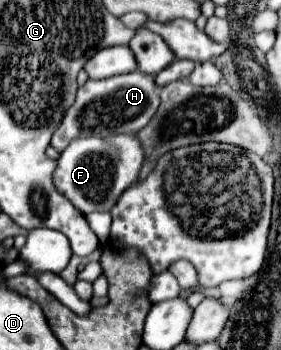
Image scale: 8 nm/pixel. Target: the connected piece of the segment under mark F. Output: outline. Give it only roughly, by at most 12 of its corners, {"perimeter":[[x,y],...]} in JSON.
{"perimeter":[[135,134],[71,142],[55,188],[85,216],[139,176]]}

